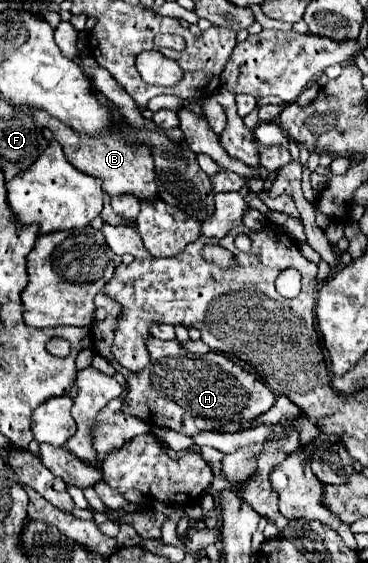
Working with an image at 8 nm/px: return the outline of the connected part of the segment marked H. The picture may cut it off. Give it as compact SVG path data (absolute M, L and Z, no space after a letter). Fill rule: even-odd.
M103 291L95 297L95 305L105 307L107 319L101 323L93 321L93 347L99 355L109 359L119 373L123 373L131 389L123 399L123 415L139 417L139 405L145 403L149 409L147 421L151 425L169 427L191 437L201 431L213 431L225 423L251 423L255 417L273 407L275 395L257 379L255 373L243 369L237 361L217 351L209 351L205 355L189 353L179 345L179 341L159 341L149 337L149 365L139 373L123 369L111 353L113 331L117 327L117 317L121 315L121 305Z

